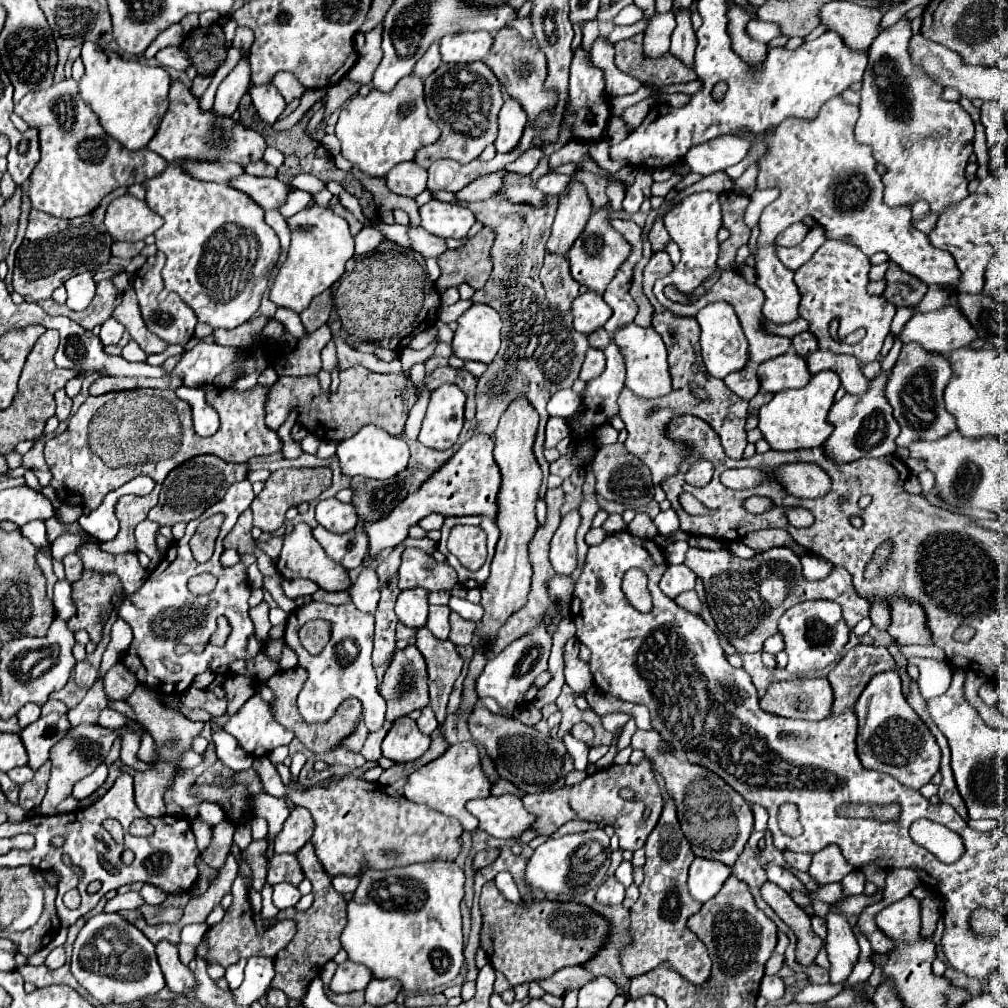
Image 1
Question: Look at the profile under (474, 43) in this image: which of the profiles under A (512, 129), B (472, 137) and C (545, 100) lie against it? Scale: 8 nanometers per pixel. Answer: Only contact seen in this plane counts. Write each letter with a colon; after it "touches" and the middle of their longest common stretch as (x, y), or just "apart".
A: apart
B: touches (461, 62)
C: touches (491, 47)

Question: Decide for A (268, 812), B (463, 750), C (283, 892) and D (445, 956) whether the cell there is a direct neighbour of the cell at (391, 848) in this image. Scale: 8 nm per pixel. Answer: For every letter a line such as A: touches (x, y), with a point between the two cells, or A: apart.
A: touches (273, 795)
B: touches (435, 810)
C: apart
D: touches (406, 864)

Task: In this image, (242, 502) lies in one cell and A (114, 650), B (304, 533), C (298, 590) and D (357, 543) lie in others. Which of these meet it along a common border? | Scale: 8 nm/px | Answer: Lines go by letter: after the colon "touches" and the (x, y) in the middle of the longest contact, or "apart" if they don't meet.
A: touches (127, 624)
B: apart
C: apart
D: apart

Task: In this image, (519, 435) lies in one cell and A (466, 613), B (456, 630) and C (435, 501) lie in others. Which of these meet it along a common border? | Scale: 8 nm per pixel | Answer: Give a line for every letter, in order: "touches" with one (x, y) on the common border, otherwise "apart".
A: touches (482, 613)
B: touches (473, 632)
C: touches (498, 475)

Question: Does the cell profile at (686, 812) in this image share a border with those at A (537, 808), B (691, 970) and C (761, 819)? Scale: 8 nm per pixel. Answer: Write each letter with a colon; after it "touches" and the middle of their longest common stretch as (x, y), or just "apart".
A: touches (651, 763)
B: touches (679, 824)
C: touches (752, 817)

